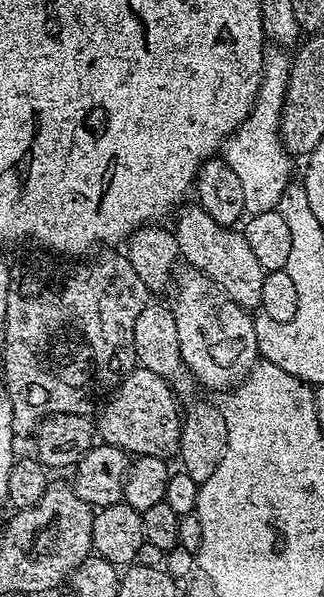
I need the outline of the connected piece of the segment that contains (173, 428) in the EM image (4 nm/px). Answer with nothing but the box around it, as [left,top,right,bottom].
[95,368,182,458]

